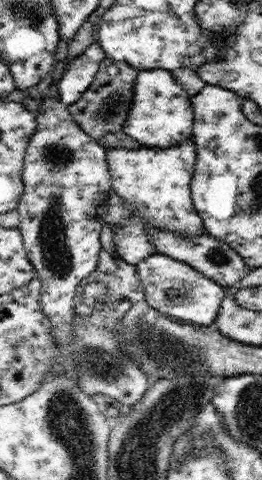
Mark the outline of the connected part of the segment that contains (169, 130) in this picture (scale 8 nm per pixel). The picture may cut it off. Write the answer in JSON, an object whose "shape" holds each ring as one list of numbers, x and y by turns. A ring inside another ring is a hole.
{"shape":[[139,70,133,89,133,103,123,123,123,132,150,147,175,147,192,137,194,111,190,94,172,75,171,70]]}

